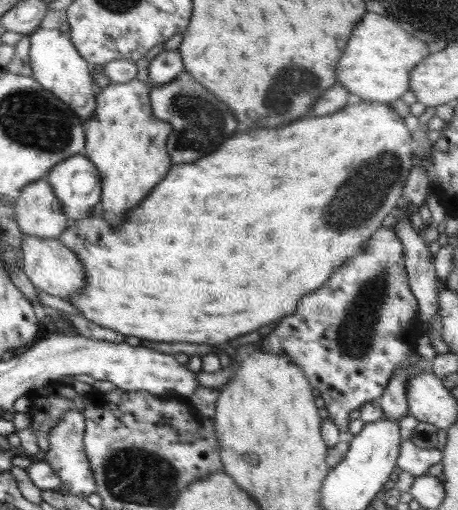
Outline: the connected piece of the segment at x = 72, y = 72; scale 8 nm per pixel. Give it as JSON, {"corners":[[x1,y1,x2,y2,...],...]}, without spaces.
{"corners":[[38,26,29,34,29,38,29,58,34,80,40,82,43,88,49,89,59,100,68,104,69,108,82,118,83,123,92,119,97,105,97,98,94,98,94,92,92,92,92,76,85,57,77,51,70,33]]}

